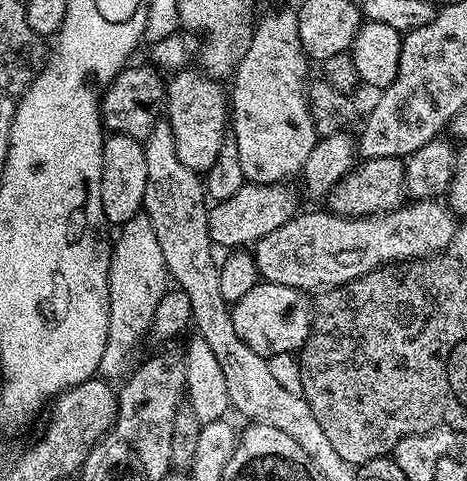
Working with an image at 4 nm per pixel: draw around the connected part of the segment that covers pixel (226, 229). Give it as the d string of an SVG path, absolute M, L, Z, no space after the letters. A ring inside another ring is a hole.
M245 183L232 198L219 200L209 209L208 234L211 245L225 250L242 250L252 246L260 238L272 234L272 230L280 230L284 222L288 222L299 211L298 196L290 189L289 183L252 184Z

